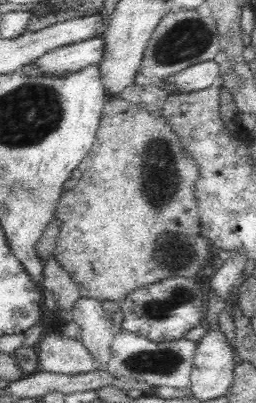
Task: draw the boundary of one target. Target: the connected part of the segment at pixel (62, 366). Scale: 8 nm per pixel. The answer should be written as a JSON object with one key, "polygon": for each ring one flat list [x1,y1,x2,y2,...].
{"polygon":[[49,332,37,344,40,371,78,375,97,370,97,361,81,341]]}

